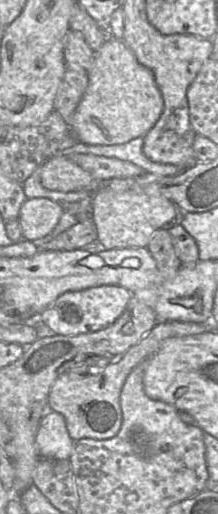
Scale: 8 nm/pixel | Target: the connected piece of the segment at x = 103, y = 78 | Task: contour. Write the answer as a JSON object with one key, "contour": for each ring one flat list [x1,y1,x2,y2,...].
{"contour":[[119,39,106,41,102,47,94,53,94,60,88,72,88,86,74,112,69,124,73,131,73,138,77,141,91,145,120,145,145,134,159,120,164,102,162,94,155,82,150,69,141,65,130,48]]}

